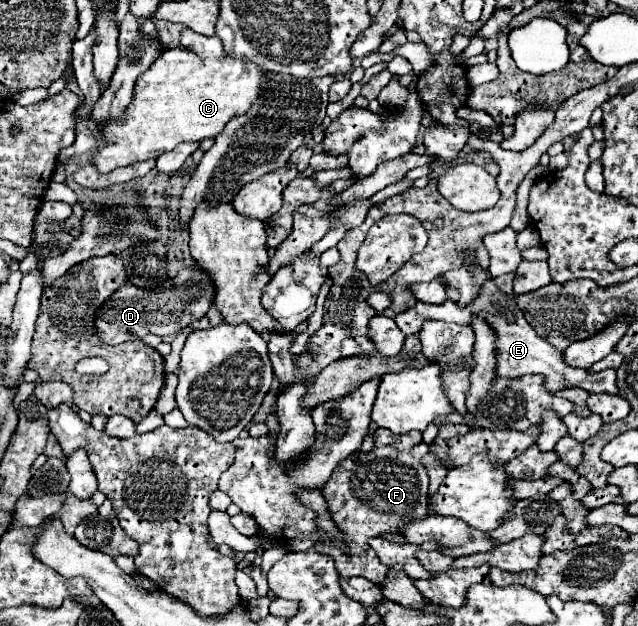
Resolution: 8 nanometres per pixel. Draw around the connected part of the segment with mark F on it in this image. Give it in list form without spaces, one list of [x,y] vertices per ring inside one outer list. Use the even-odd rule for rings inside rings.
[[[418,443],[408,451],[396,451],[392,447],[374,447],[368,453],[362,453],[362,451],[352,453],[348,459],[340,461],[340,465],[336,465],[336,469],[332,471],[332,477],[328,479],[328,485],[324,485],[324,489],[322,489],[322,495],[328,501],[332,521],[336,523],[338,531],[342,533],[342,541],[344,541],[348,551],[342,551],[334,541],[318,541],[314,545],[314,549],[318,553],[330,555],[336,563],[338,573],[344,579],[360,575],[360,577],[366,577],[372,583],[386,581],[386,575],[388,575],[390,567],[380,563],[376,551],[372,551],[372,547],[368,545],[368,535],[400,533],[414,519],[424,519],[424,517],[430,515],[430,511],[428,511],[428,473],[426,473],[426,467],[422,465],[422,457],[428,451],[430,451],[430,445],[426,445],[426,443]]]

